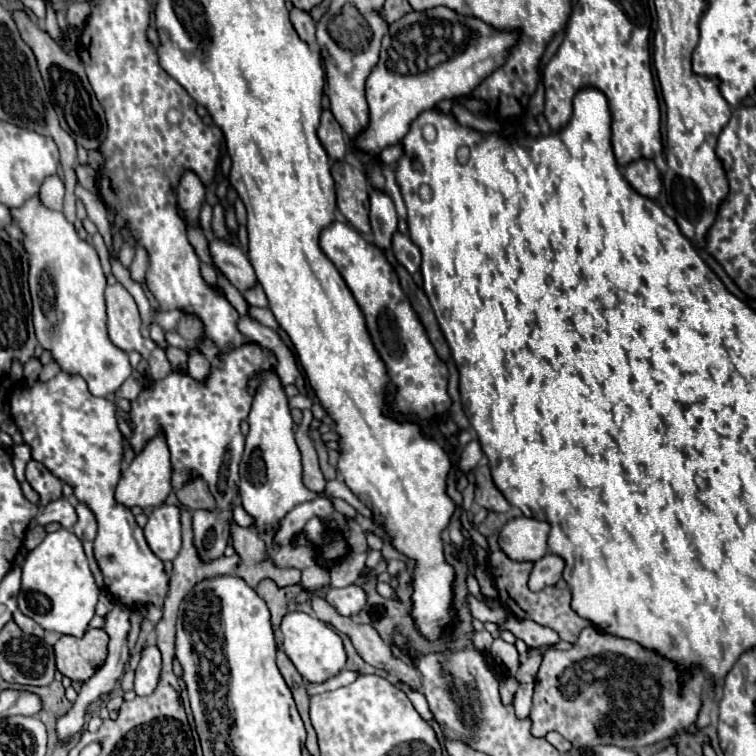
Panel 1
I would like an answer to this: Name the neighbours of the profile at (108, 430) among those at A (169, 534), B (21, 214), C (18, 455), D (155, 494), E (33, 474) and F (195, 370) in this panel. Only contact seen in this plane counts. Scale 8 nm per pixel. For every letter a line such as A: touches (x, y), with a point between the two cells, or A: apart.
A: touches (150, 548)
B: touches (86, 383)
C: touches (30, 449)
D: touches (115, 491)
E: touches (48, 470)
F: apart

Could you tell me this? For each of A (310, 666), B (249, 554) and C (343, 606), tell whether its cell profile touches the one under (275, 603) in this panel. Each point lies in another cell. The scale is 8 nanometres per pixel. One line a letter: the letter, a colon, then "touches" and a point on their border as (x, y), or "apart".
A: touches (280, 620)
B: touches (275, 582)
C: apart

